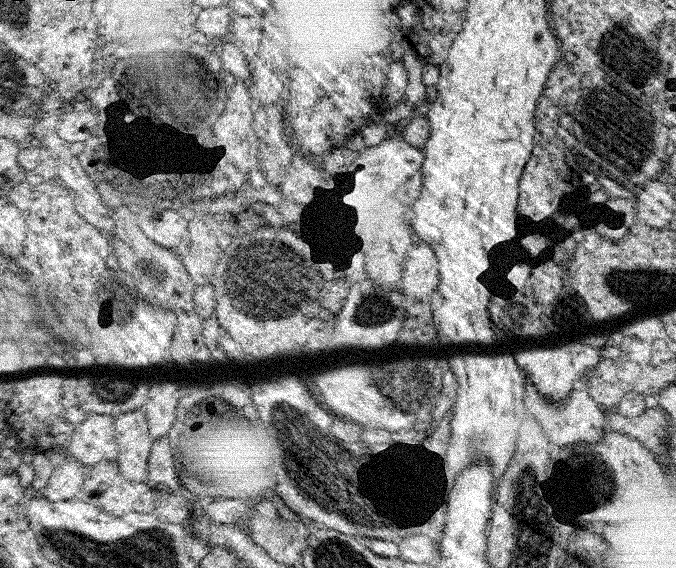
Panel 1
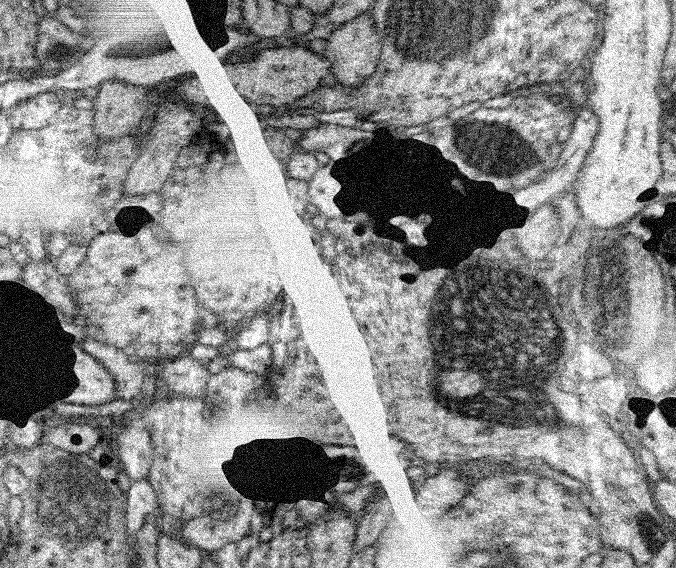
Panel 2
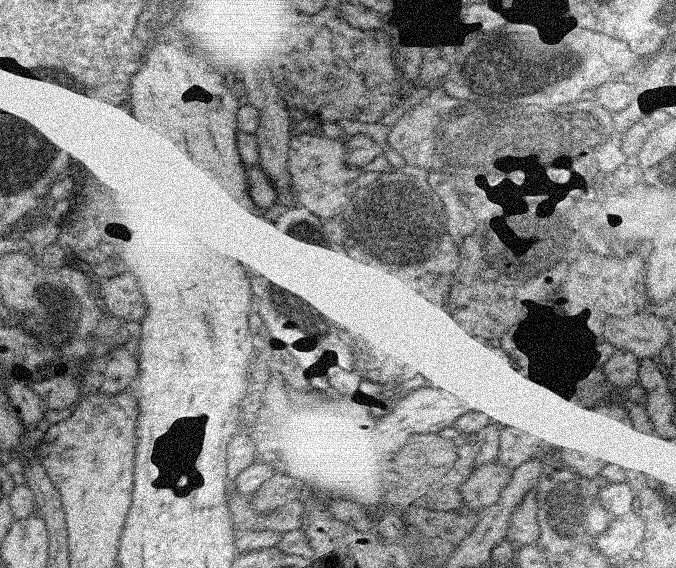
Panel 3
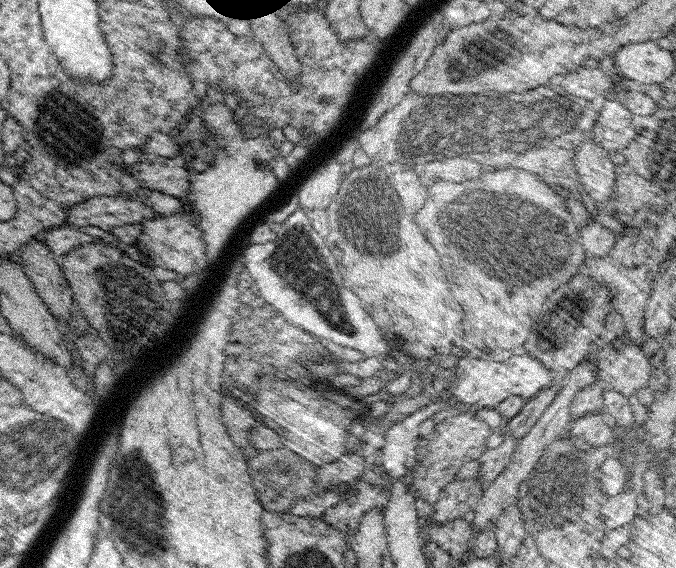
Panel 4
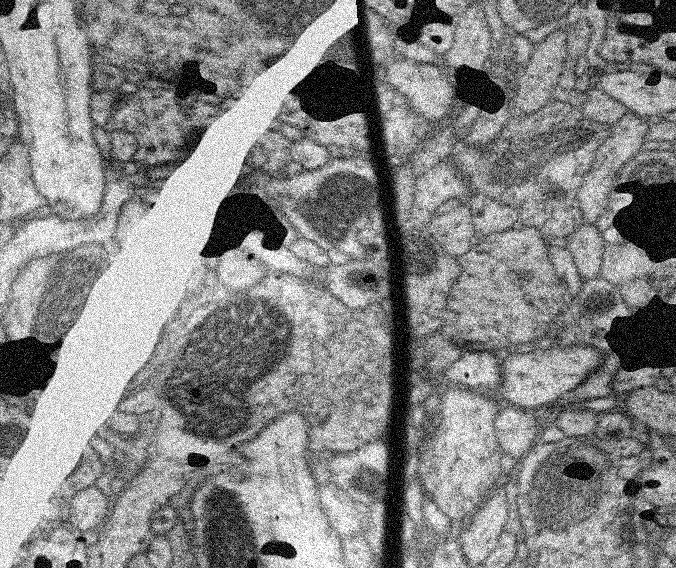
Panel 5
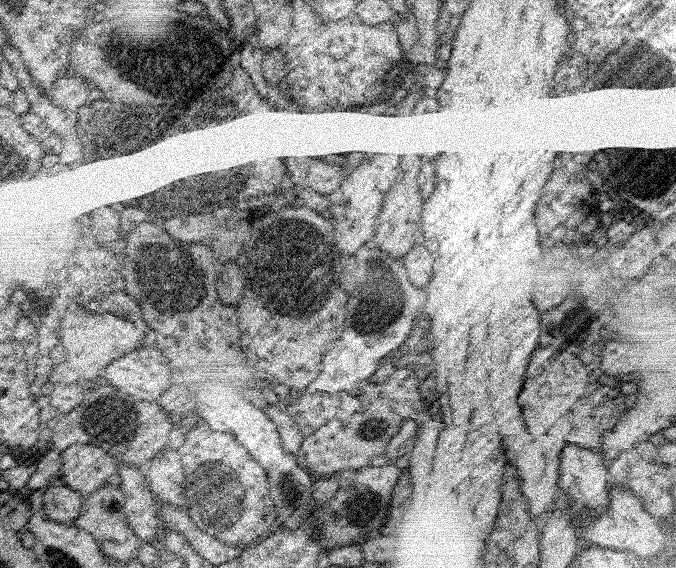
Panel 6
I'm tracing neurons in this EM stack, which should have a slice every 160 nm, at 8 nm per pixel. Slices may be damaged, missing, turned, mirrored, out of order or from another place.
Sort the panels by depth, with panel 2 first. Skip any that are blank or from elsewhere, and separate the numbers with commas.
2, 5, 4, 3, 6, 1

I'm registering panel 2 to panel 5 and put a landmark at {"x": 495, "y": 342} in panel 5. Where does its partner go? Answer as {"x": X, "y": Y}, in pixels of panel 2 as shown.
{"x": 149, "y": 349}

